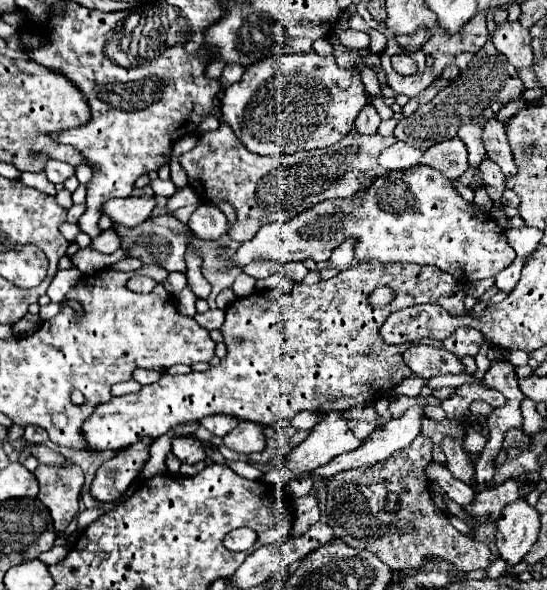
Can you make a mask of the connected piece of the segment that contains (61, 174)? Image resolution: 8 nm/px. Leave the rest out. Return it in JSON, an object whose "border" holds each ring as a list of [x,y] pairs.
{"border":[[[47,160],[47,170],[45,170],[49,182],[53,184],[63,184],[67,178],[75,176],[75,168],[65,164],[65,162],[59,162],[59,160]]]}

